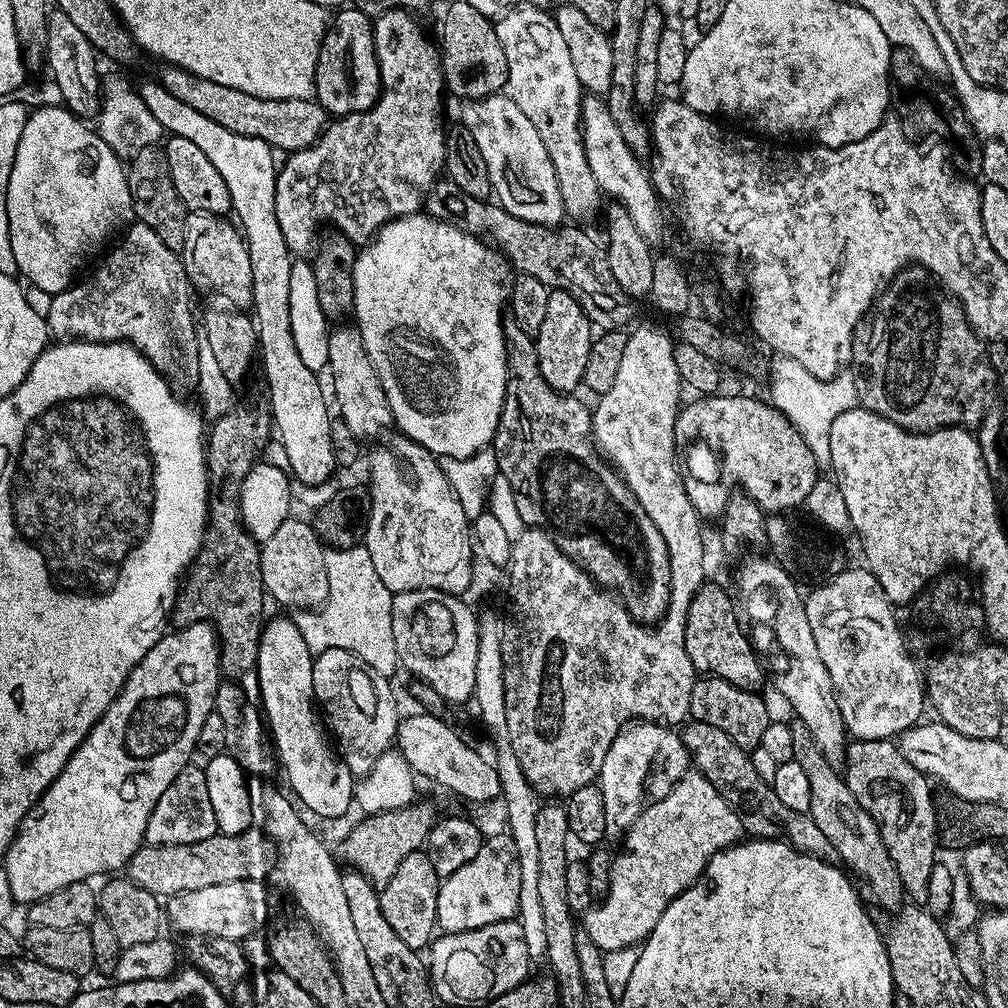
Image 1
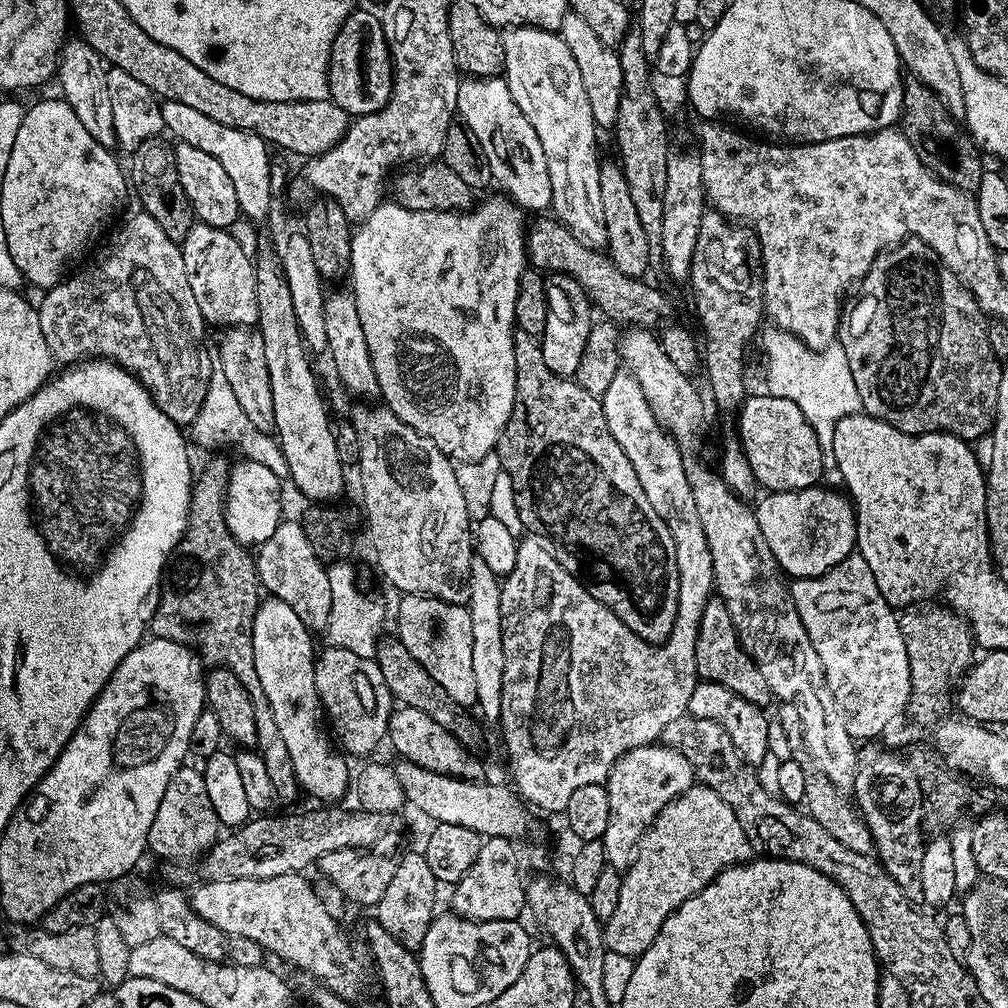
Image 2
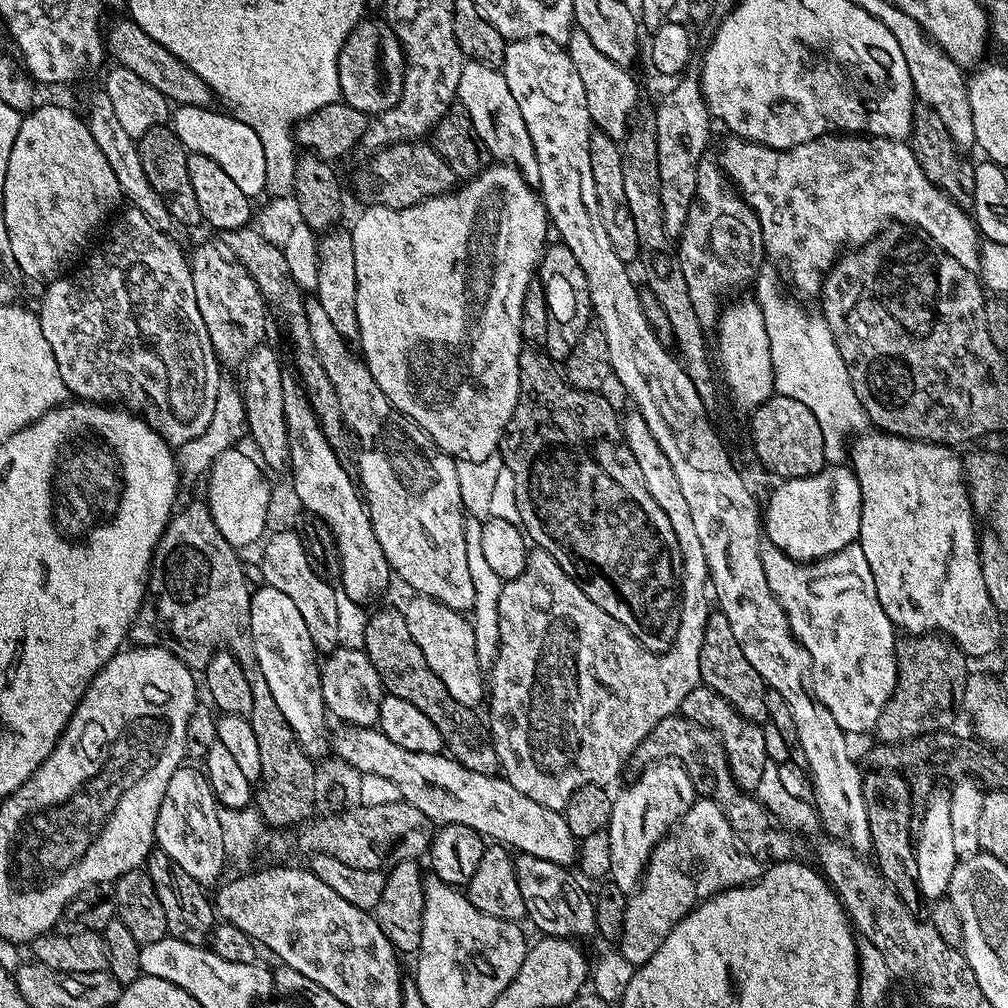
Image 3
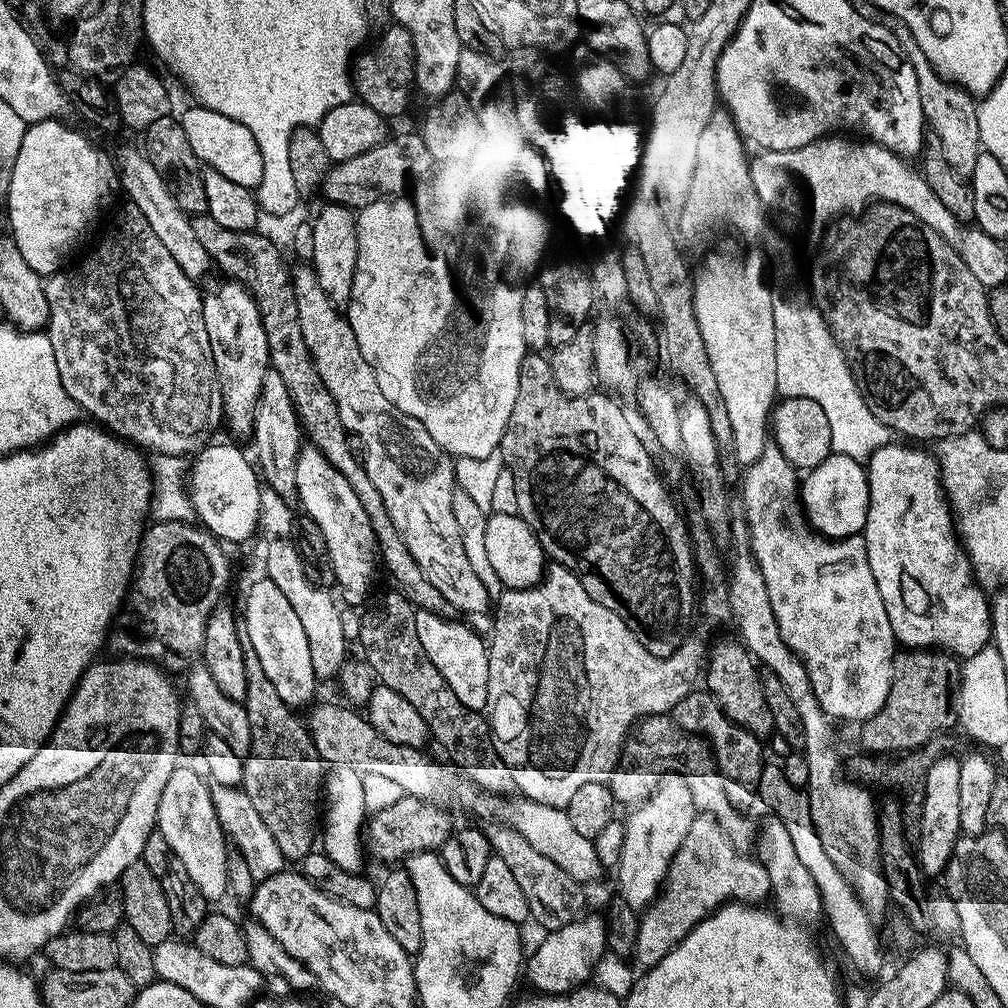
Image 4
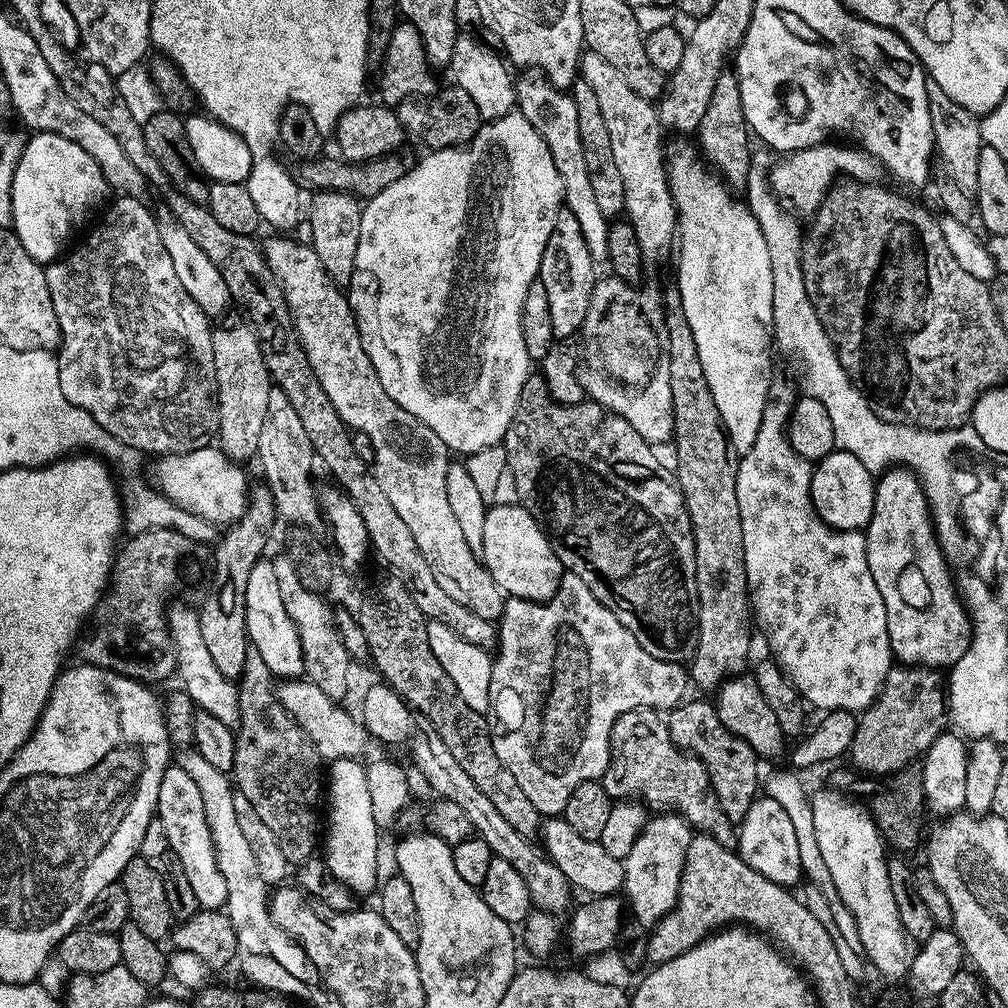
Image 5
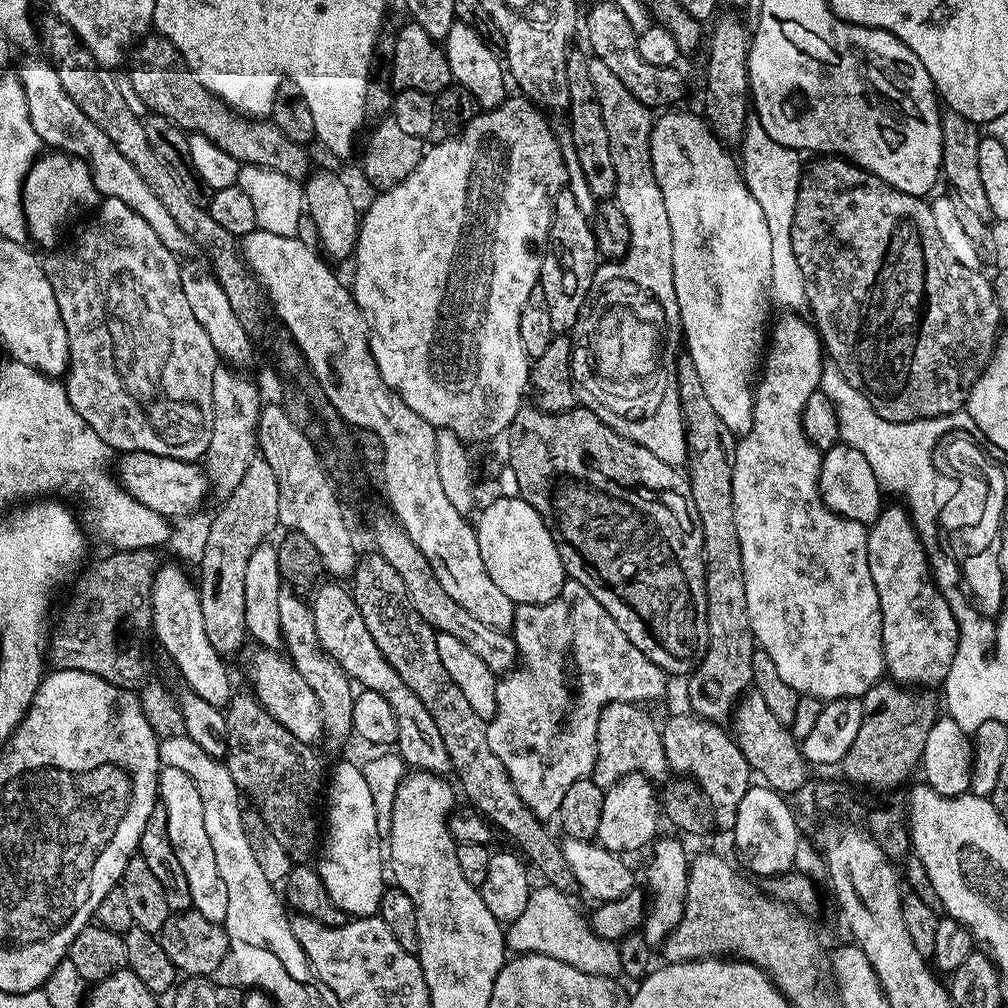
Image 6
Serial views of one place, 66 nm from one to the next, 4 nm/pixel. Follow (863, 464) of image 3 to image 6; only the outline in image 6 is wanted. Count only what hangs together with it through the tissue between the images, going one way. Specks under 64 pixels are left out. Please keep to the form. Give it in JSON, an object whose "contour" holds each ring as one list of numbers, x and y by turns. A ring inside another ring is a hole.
{"contour":[[881,507,880,517,868,528,870,578,874,578,874,586,878,590,882,614,880,637,884,643,884,667,891,679,905,686,919,686,924,690,932,690,935,689,935,684,936,687,943,685,944,679,950,674,960,631,946,598,932,580,928,555,924,552,924,544,916,533,907,507,899,507]]}

